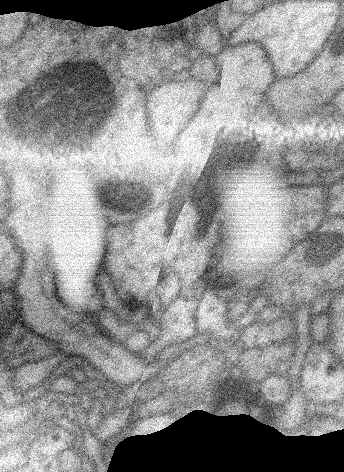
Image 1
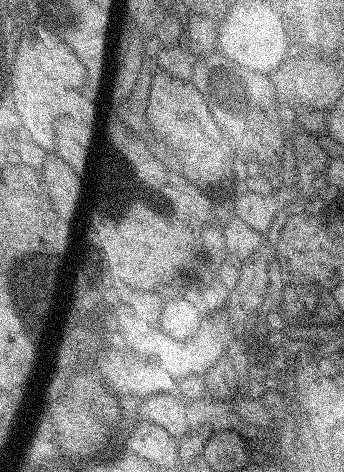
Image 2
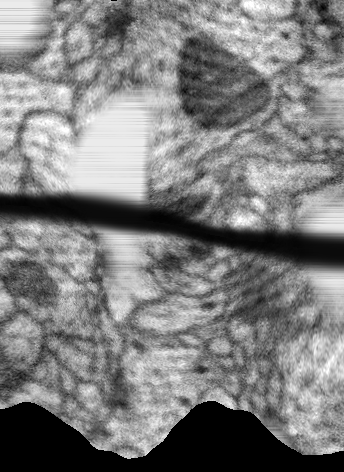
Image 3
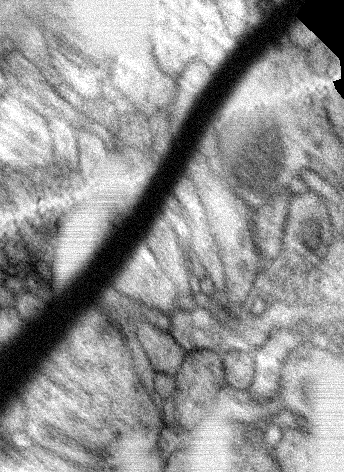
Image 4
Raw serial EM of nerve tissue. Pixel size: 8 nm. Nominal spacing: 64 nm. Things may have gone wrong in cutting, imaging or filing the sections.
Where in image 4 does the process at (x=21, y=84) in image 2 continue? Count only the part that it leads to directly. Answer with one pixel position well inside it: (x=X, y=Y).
(x=186, y=25)

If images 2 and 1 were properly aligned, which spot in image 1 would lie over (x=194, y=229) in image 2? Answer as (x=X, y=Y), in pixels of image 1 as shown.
(x=178, y=264)

